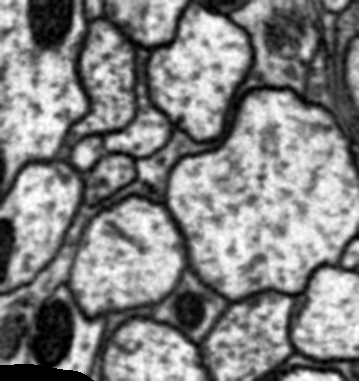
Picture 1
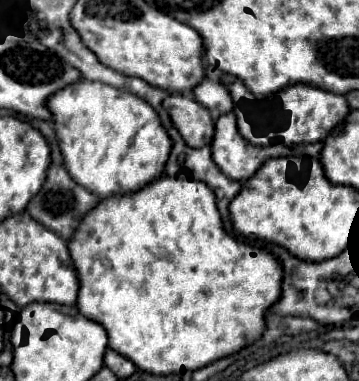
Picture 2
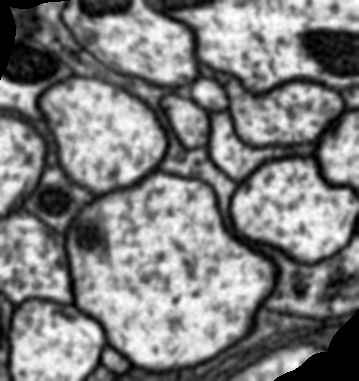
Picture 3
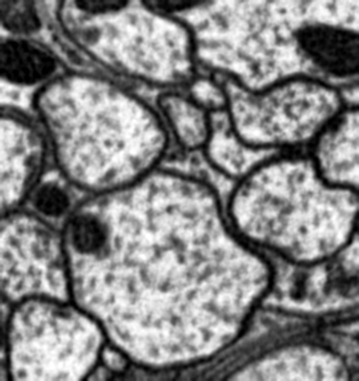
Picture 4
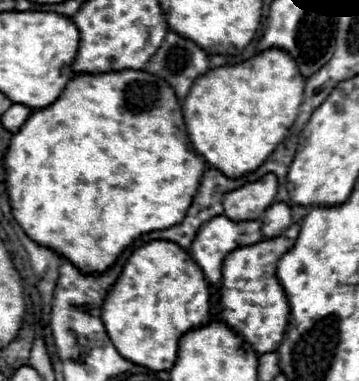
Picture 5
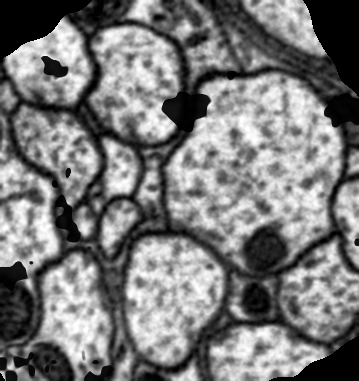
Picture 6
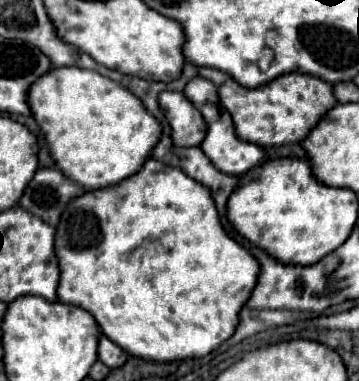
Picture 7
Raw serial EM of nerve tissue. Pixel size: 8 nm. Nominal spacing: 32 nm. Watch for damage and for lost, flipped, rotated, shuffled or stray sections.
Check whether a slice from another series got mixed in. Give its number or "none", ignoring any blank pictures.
none

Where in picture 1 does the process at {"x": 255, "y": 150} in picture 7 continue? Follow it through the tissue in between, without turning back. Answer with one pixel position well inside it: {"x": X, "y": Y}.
{"x": 150, "y": 128}

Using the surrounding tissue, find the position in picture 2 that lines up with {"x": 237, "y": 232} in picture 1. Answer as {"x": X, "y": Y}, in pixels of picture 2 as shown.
{"x": 139, "y": 249}

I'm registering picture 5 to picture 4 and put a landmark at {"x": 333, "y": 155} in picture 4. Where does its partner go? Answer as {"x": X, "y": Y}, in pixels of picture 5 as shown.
{"x": 209, "y": 345}

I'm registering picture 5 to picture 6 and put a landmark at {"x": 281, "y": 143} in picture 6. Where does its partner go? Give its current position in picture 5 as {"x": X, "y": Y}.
{"x": 69, "y": 173}

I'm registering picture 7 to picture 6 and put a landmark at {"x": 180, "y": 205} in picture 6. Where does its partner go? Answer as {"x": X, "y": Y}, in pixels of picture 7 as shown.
{"x": 167, "y": 183}

